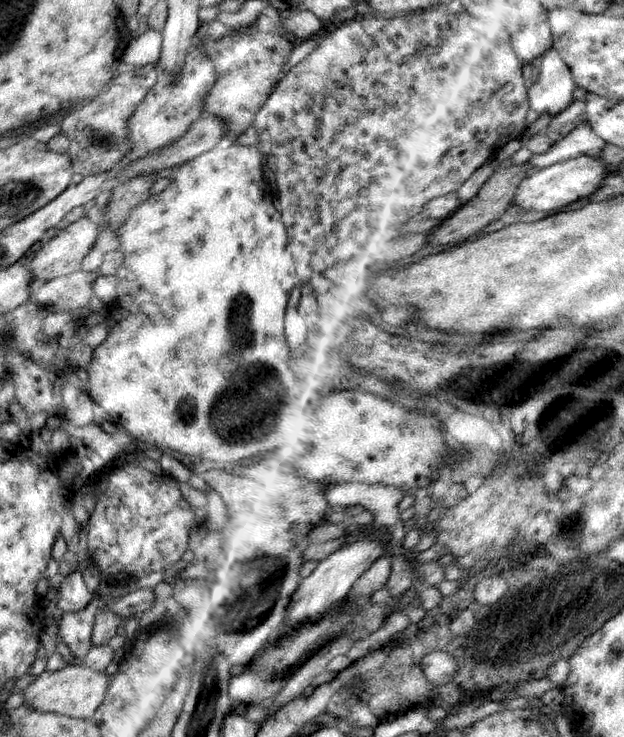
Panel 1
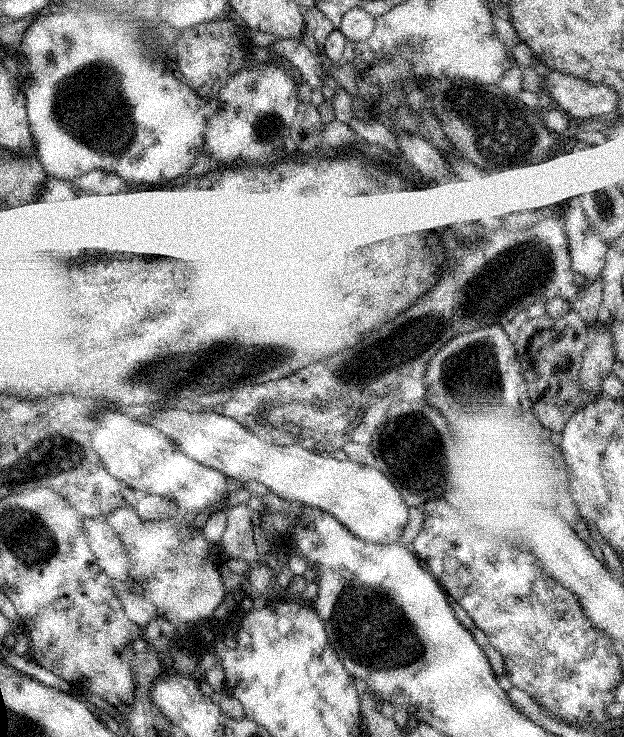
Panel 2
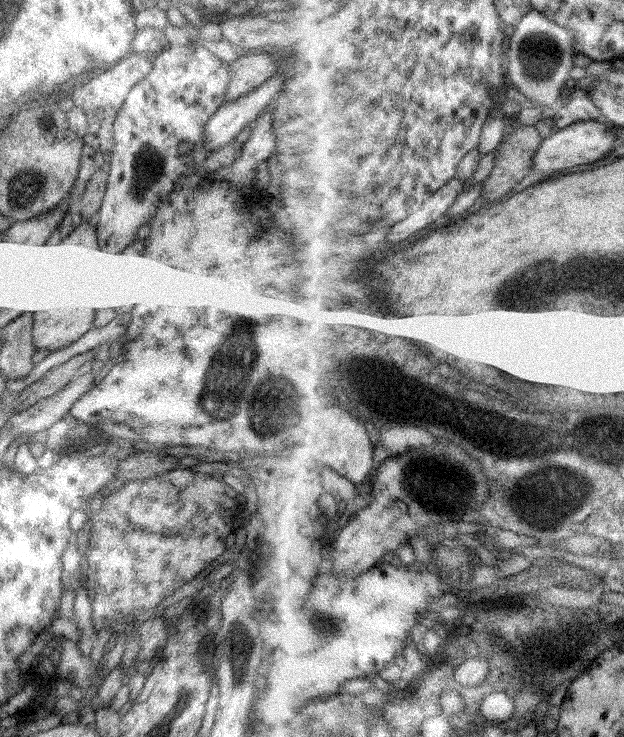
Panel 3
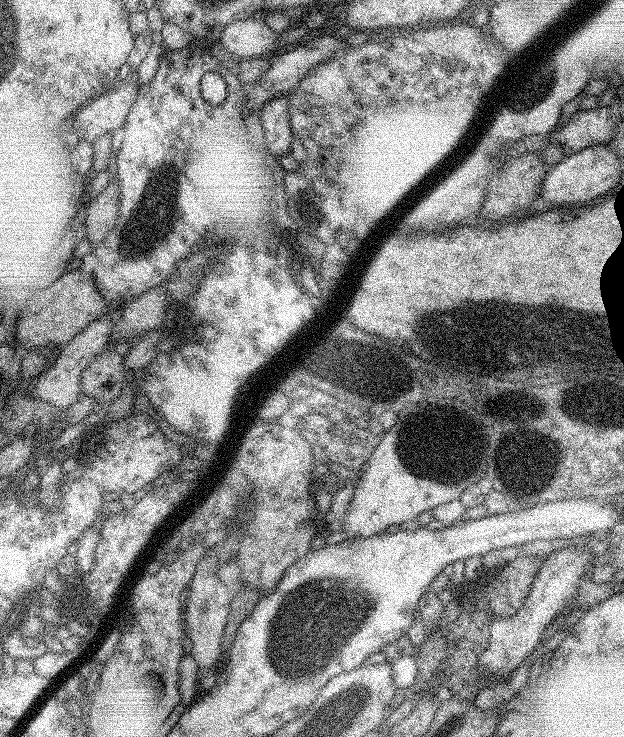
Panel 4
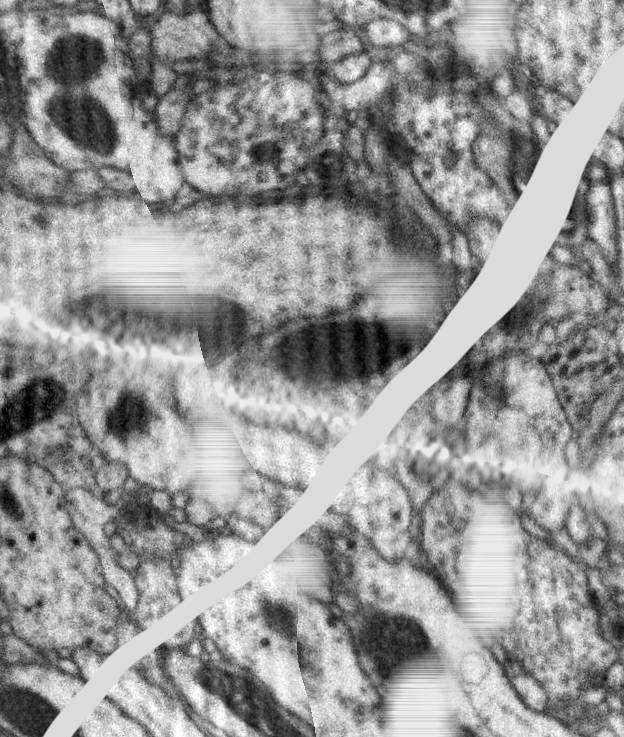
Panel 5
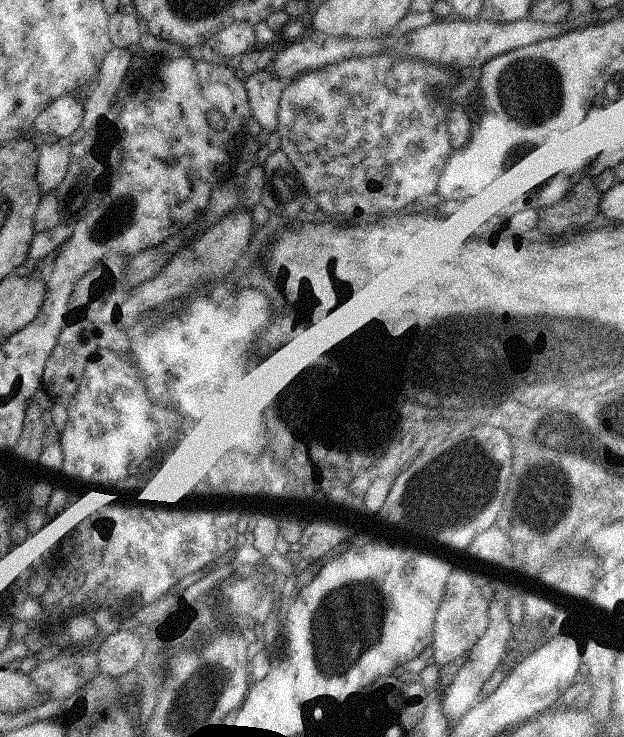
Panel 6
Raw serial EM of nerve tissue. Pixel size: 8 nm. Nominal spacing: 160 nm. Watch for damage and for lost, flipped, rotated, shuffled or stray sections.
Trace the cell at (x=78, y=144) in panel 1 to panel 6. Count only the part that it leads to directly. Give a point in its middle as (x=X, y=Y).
(x=65, y=116)

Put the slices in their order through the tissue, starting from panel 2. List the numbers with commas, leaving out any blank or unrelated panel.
2, 5, 6, 4, 3, 1

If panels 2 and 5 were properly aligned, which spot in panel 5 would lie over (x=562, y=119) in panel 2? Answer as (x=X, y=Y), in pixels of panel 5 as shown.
(x=597, y=167)

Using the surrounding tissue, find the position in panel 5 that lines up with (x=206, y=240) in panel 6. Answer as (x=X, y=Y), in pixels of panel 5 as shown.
(x=420, y=228)

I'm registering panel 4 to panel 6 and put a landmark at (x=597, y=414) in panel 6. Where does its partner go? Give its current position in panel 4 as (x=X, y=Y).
(x=577, y=398)

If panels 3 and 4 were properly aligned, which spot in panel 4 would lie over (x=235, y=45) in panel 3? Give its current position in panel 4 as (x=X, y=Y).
(x=225, y=48)

